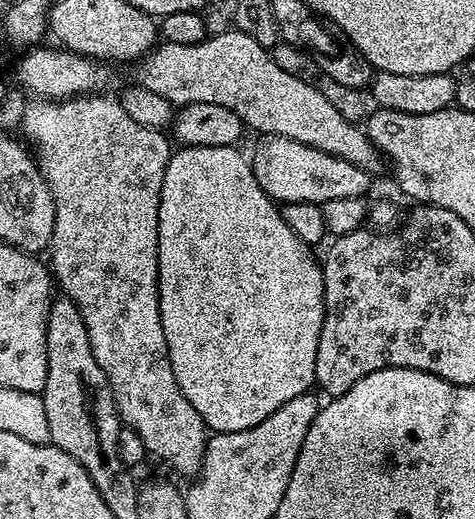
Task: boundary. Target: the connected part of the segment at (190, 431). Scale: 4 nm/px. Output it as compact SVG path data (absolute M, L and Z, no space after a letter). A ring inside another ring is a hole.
M95 92L61 100L34 100L22 114L22 130L27 138L25 141L31 142L29 145L36 155L38 169L41 170L54 201L54 231L48 247L48 255L50 254L48 262L52 267L52 274L57 285L58 282L62 285L61 293L73 300L76 308L80 308L80 316L84 316L84 327L91 341L92 352L95 354L96 363L104 370L108 378L121 421L141 436L147 455L154 457L155 454L160 461L167 462L178 474L196 476L204 464L208 428L200 412L196 412L196 408L188 404L188 396L180 392L180 384L176 384L176 376L168 360L168 344L164 340L164 324L160 320L160 304L158 303L158 213L160 212L160 188L164 184L164 168L168 168L168 160L172 153L171 139L169 137L166 139L167 135L163 131L153 130L144 124L136 124L136 120L132 120L132 116L124 112L121 101L114 99L113 102L110 98L101 98L100 94Z

